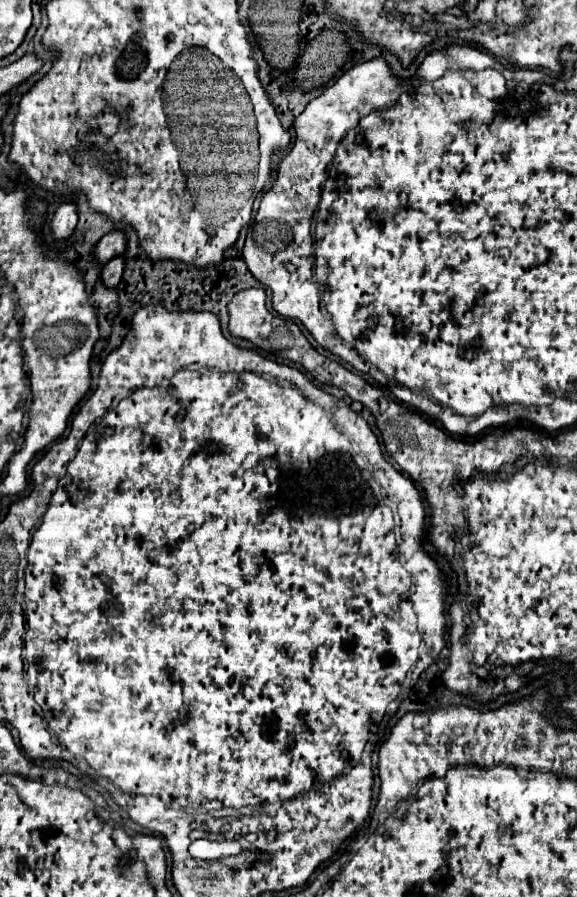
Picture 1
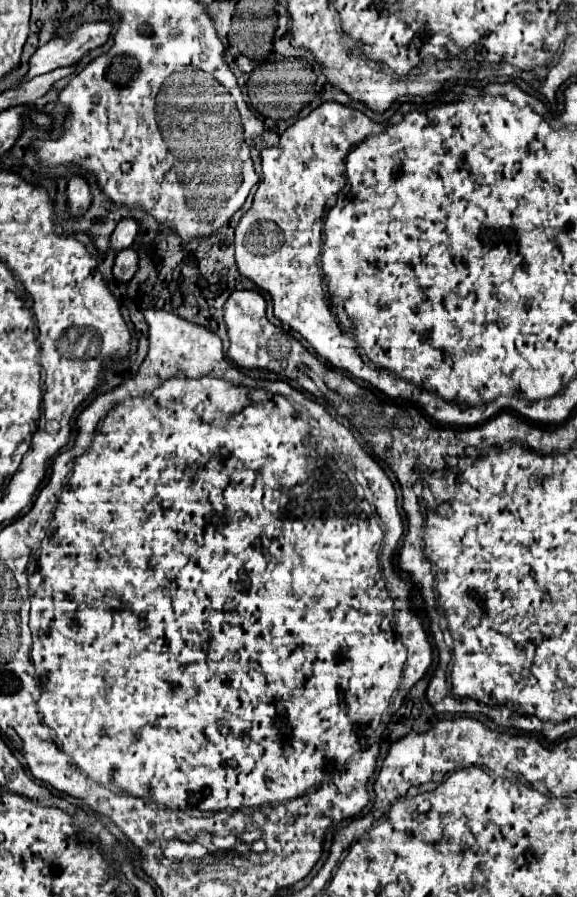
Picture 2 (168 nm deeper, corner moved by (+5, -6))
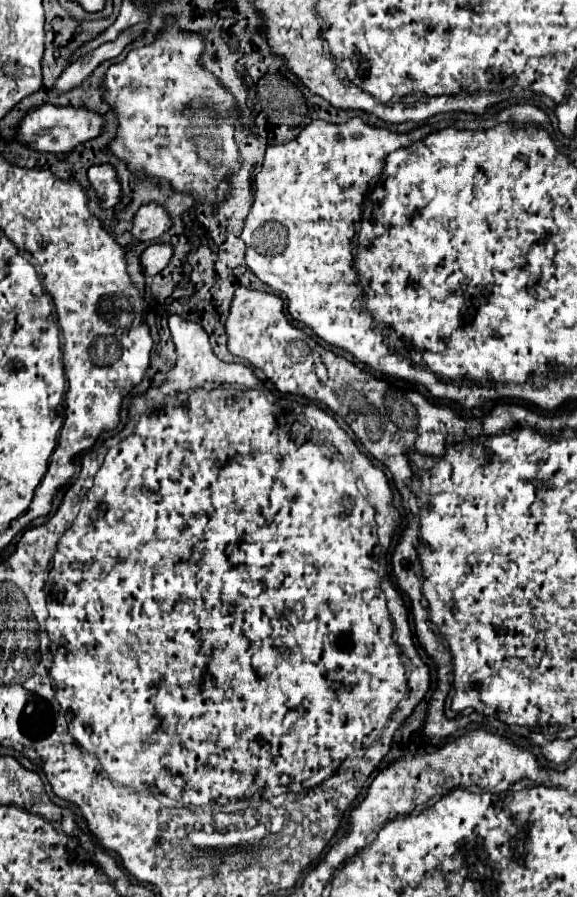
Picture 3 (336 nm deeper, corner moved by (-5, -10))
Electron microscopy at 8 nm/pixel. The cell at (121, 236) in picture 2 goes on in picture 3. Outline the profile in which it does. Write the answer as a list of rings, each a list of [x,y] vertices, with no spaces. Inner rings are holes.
[[[152,202],[152,204],[142,206],[136,212],[130,234],[140,242],[150,242],[150,240],[162,236],[170,226],[172,226],[172,222],[170,222],[170,216],[166,214],[166,210]]]

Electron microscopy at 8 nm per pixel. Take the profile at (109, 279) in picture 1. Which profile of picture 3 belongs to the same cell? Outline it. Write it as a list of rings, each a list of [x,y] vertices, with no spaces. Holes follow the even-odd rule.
[[[152,244],[152,246],[148,246],[140,256],[144,276],[156,276],[160,270],[166,268],[170,258],[172,258],[172,248],[168,244]]]

